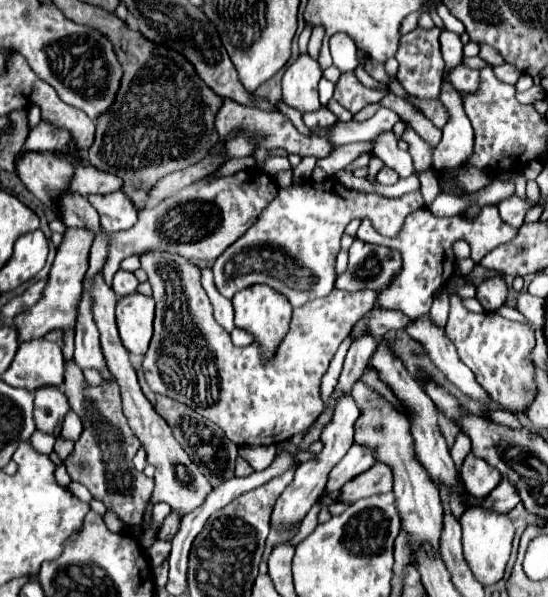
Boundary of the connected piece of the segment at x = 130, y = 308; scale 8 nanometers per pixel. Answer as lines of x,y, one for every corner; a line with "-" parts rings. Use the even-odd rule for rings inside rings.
139,292
119,298
115,316
123,346
131,354
145,354
151,334
153,334
153,314
155,300

